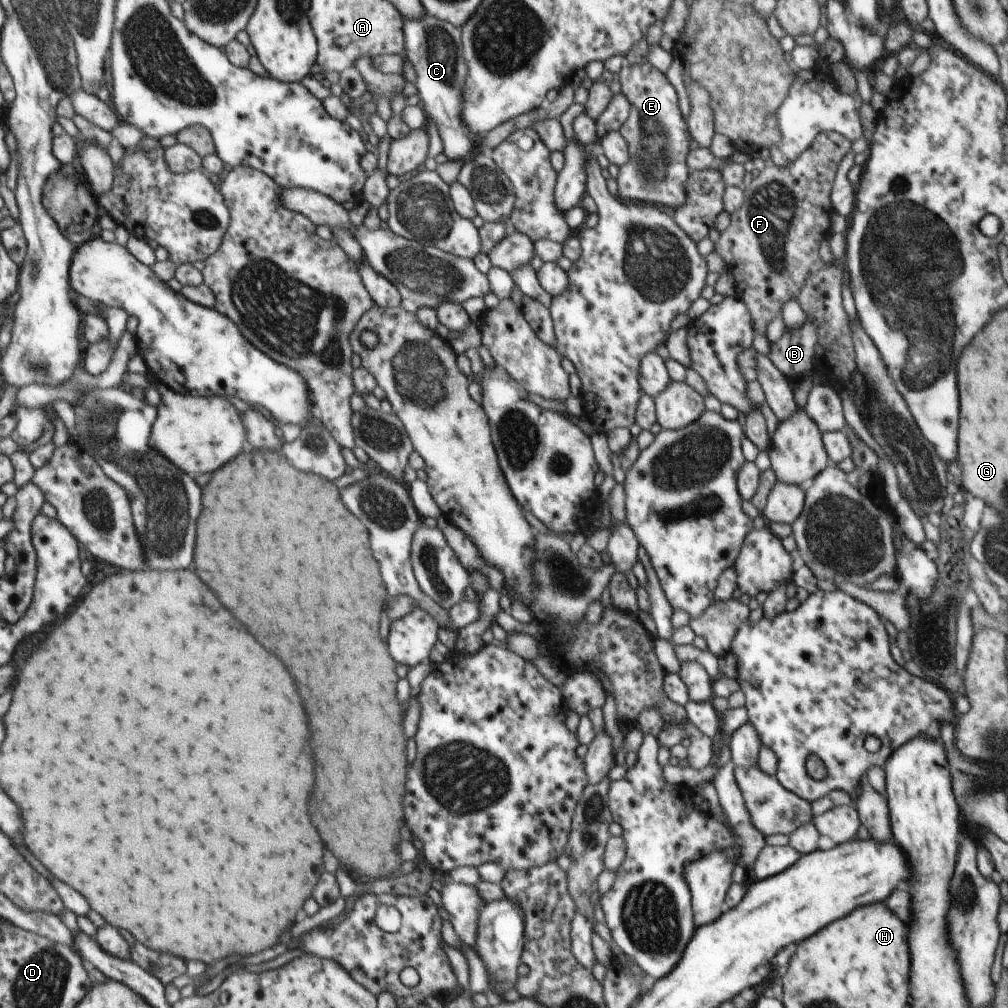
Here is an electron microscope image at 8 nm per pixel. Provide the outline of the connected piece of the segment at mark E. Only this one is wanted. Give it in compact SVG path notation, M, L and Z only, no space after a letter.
M624 62L620 70L621 92L630 102L629 116L619 132L628 144L630 160L620 167L618 198L623 201L653 203L672 211L686 202L686 180L690 175L686 156L690 152L690 132L678 106L677 92L665 74L650 63Z

